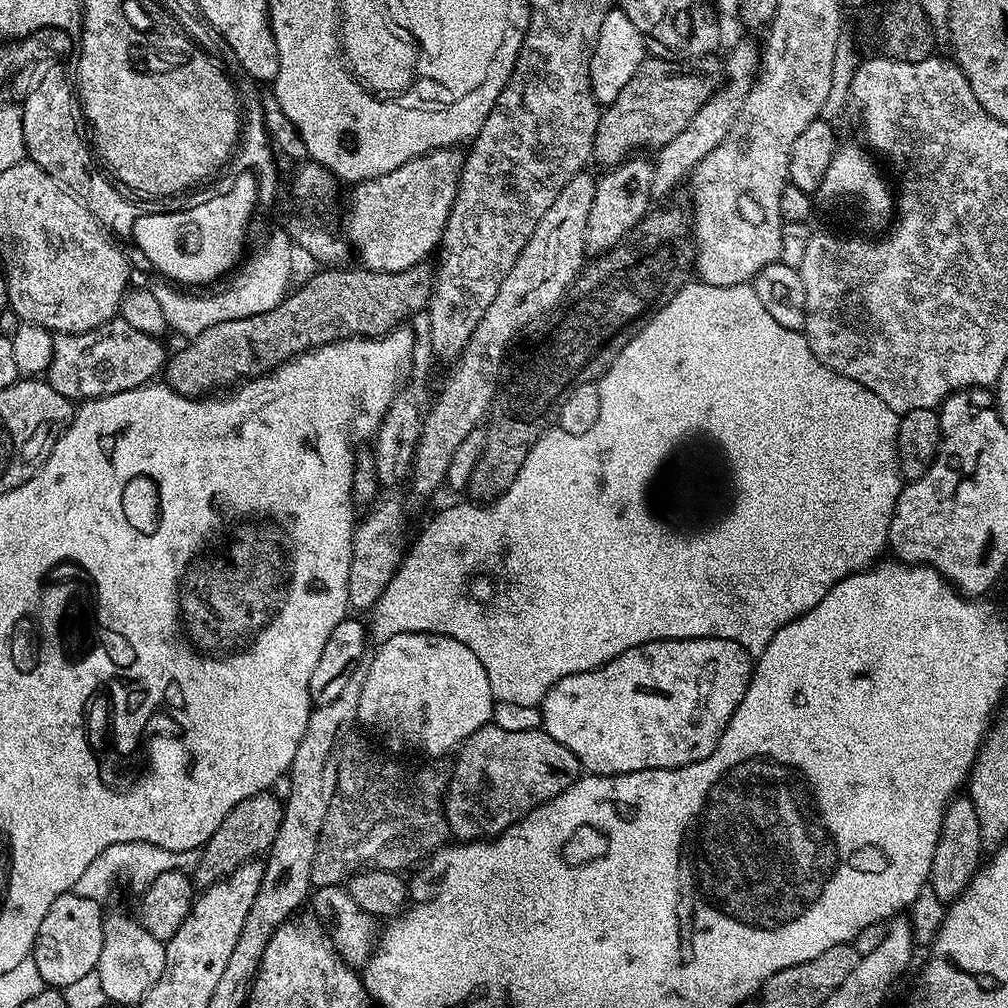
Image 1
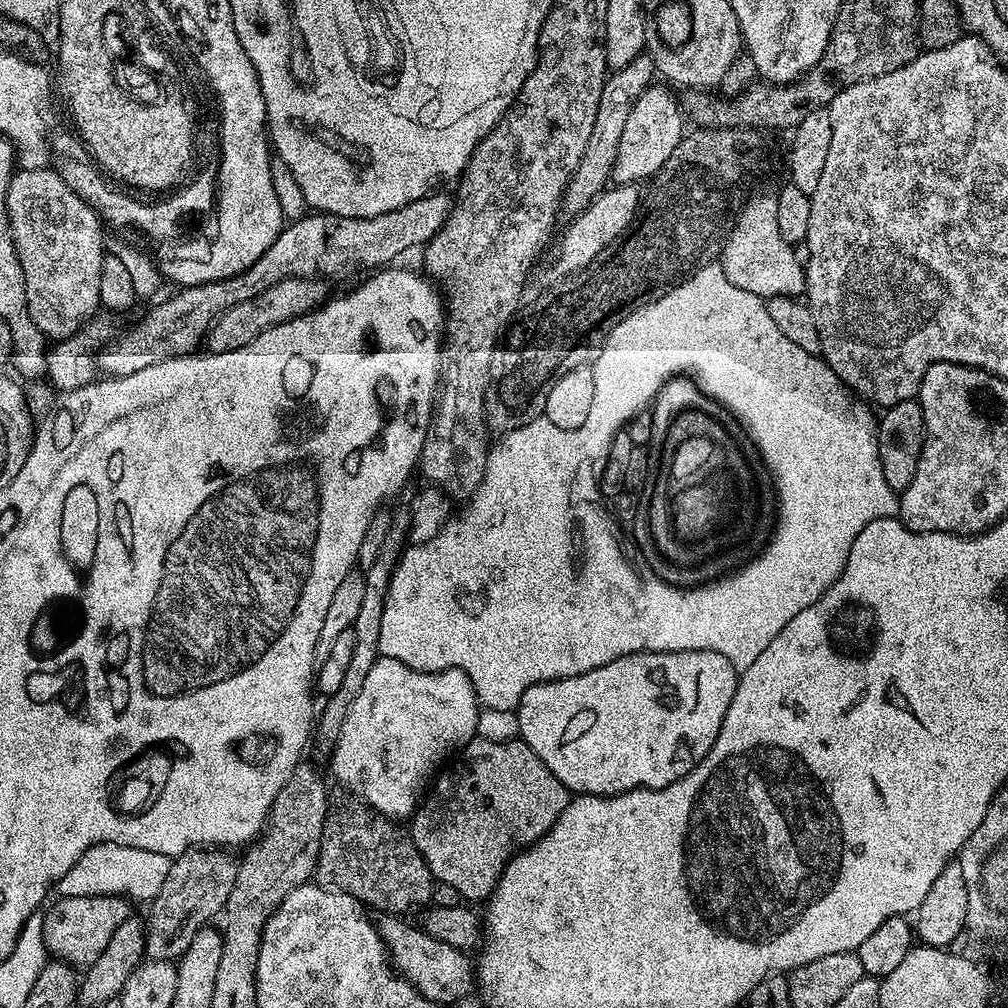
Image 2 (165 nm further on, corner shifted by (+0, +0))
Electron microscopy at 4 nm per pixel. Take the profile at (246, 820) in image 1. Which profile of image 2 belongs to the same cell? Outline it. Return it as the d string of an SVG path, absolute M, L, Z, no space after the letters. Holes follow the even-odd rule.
M201 846L173 859L170 874L166 874L166 882L162 882L162 890L158 890L156 897L147 905L144 933L144 955L147 959L179 961L194 934L223 913L226 898L230 898L230 889L234 886L238 864L235 859L215 856L212 852L215 851Z

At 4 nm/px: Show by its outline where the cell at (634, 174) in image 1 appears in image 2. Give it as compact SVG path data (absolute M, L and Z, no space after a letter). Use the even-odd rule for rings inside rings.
M653 82L646 91L638 98L638 102L634 102L634 110L630 110L630 119L626 122L626 127L622 129L622 142L618 142L618 158L612 167L612 180L616 184L631 184L633 186L639 185L639 180L655 177L656 173L660 171L670 154L674 154L674 150L678 146L678 142L686 134L686 127L684 128L684 116L686 120L686 112L680 109L680 104L676 101L676 96L671 92L671 87L665 86L660 82Z

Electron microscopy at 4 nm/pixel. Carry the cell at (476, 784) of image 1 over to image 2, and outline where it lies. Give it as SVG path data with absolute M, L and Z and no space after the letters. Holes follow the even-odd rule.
M477 738L459 749L451 764L449 772L441 771L435 777L434 787L423 797L411 817L410 835L418 854L422 854L426 866L432 871L433 881L454 886L465 901L484 902L496 889L508 863L521 850L541 840L554 822L558 822L566 810L570 793L565 784L554 778L546 762L542 762L542 758L538 758L538 754L534 754L534 750L530 750L530 746L519 738L510 742Z

